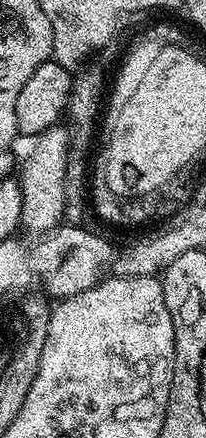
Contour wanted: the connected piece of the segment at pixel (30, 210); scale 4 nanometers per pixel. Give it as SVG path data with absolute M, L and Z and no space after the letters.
M56 125L31 137L30 150L19 163L18 183L21 188L21 227L32 234L49 233L63 223L66 210L66 170L69 129Z

